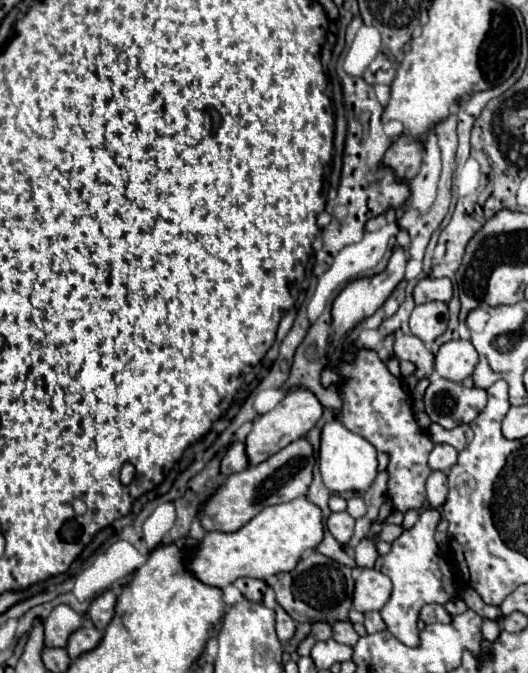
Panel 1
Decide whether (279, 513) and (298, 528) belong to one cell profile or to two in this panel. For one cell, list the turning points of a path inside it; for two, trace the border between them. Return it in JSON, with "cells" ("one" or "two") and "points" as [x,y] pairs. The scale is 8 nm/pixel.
{"cells":"one","points":[[291,521]]}

